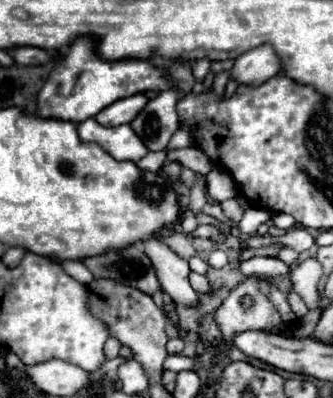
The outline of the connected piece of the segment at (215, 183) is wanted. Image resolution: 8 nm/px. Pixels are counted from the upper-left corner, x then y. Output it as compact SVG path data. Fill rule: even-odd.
M215 167L209 175L207 175L207 191L211 195L211 199L215 201L225 201L237 195L237 187L235 181L231 179L231 175L219 167Z

